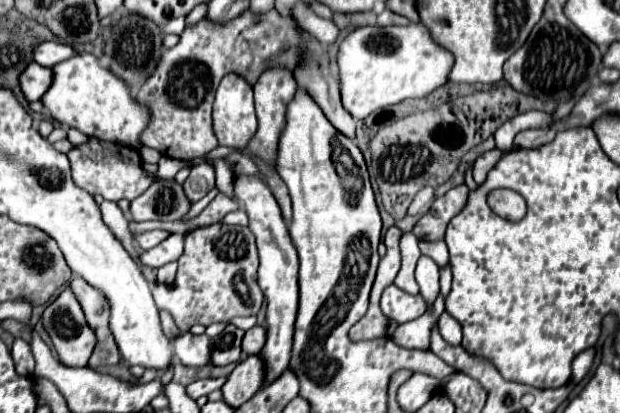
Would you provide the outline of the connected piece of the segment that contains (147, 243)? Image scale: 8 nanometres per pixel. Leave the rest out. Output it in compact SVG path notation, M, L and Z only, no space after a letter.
M154 229L154 231L144 231L144 233L136 235L134 239L136 239L138 247L142 247L142 249L150 249L150 247L158 245L160 241L164 241L168 235L170 235L168 231L162 231L162 229Z

